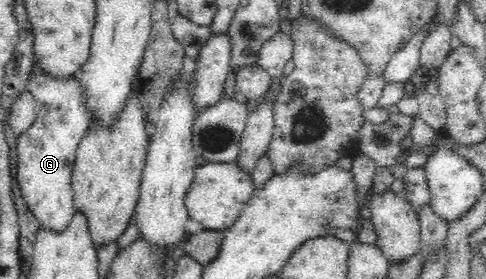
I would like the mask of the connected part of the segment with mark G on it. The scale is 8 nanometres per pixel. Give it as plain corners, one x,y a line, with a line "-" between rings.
34,65
26,89
37,103
37,114
35,122
18,135
16,177
26,202
26,212
33,214
40,226
61,233
69,225
75,210
72,170
77,147
89,124
90,111
85,106
81,81
76,75
57,78

